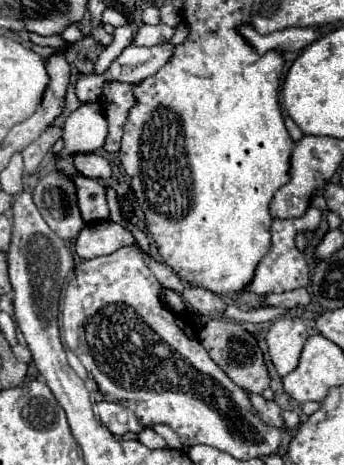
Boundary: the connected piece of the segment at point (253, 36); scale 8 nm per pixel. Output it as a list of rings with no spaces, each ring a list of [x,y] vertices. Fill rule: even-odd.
[[[241,26],[239,32],[245,36],[245,40],[259,52],[265,54],[267,50],[303,50],[313,40],[319,38],[315,28],[285,28],[267,36],[261,36],[251,26]]]

